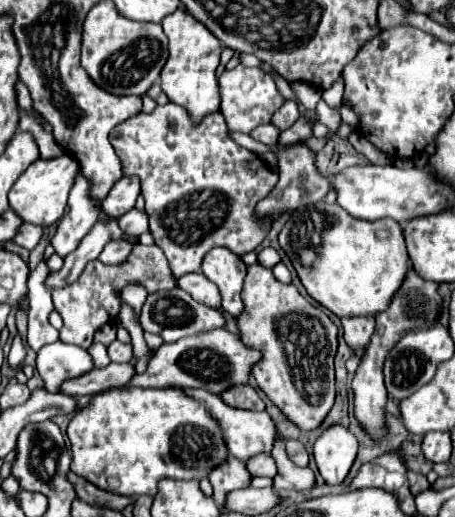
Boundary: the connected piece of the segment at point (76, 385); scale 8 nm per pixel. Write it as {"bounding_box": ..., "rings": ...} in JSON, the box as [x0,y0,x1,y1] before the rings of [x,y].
{"bounding_box":[60,363,134,395],"rings":[[[110,363],[102,369],[92,369],[90,373],[84,373],[82,377],[74,377],[70,381],[62,383],[60,393],[66,395],[96,395],[100,391],[122,387],[134,377],[134,365],[132,363]]]}

